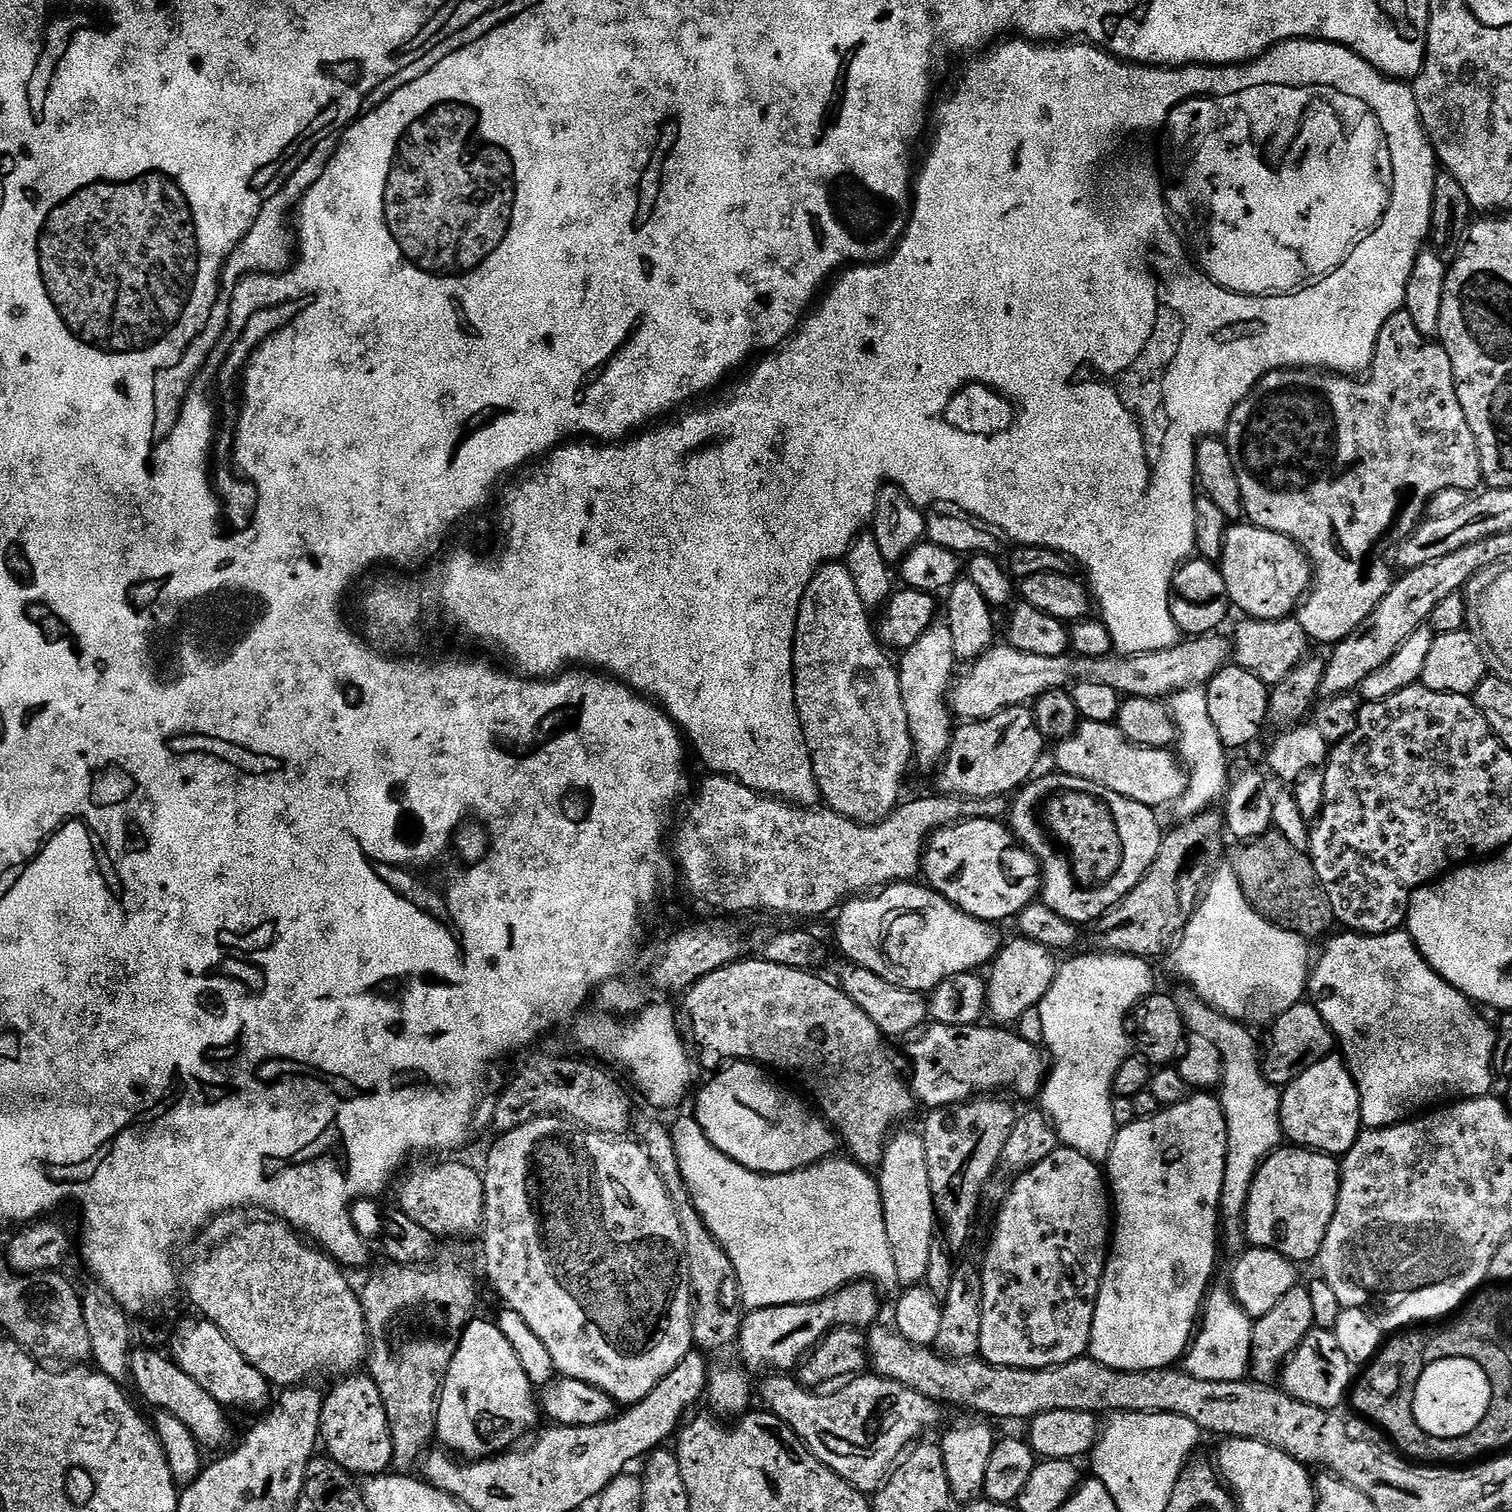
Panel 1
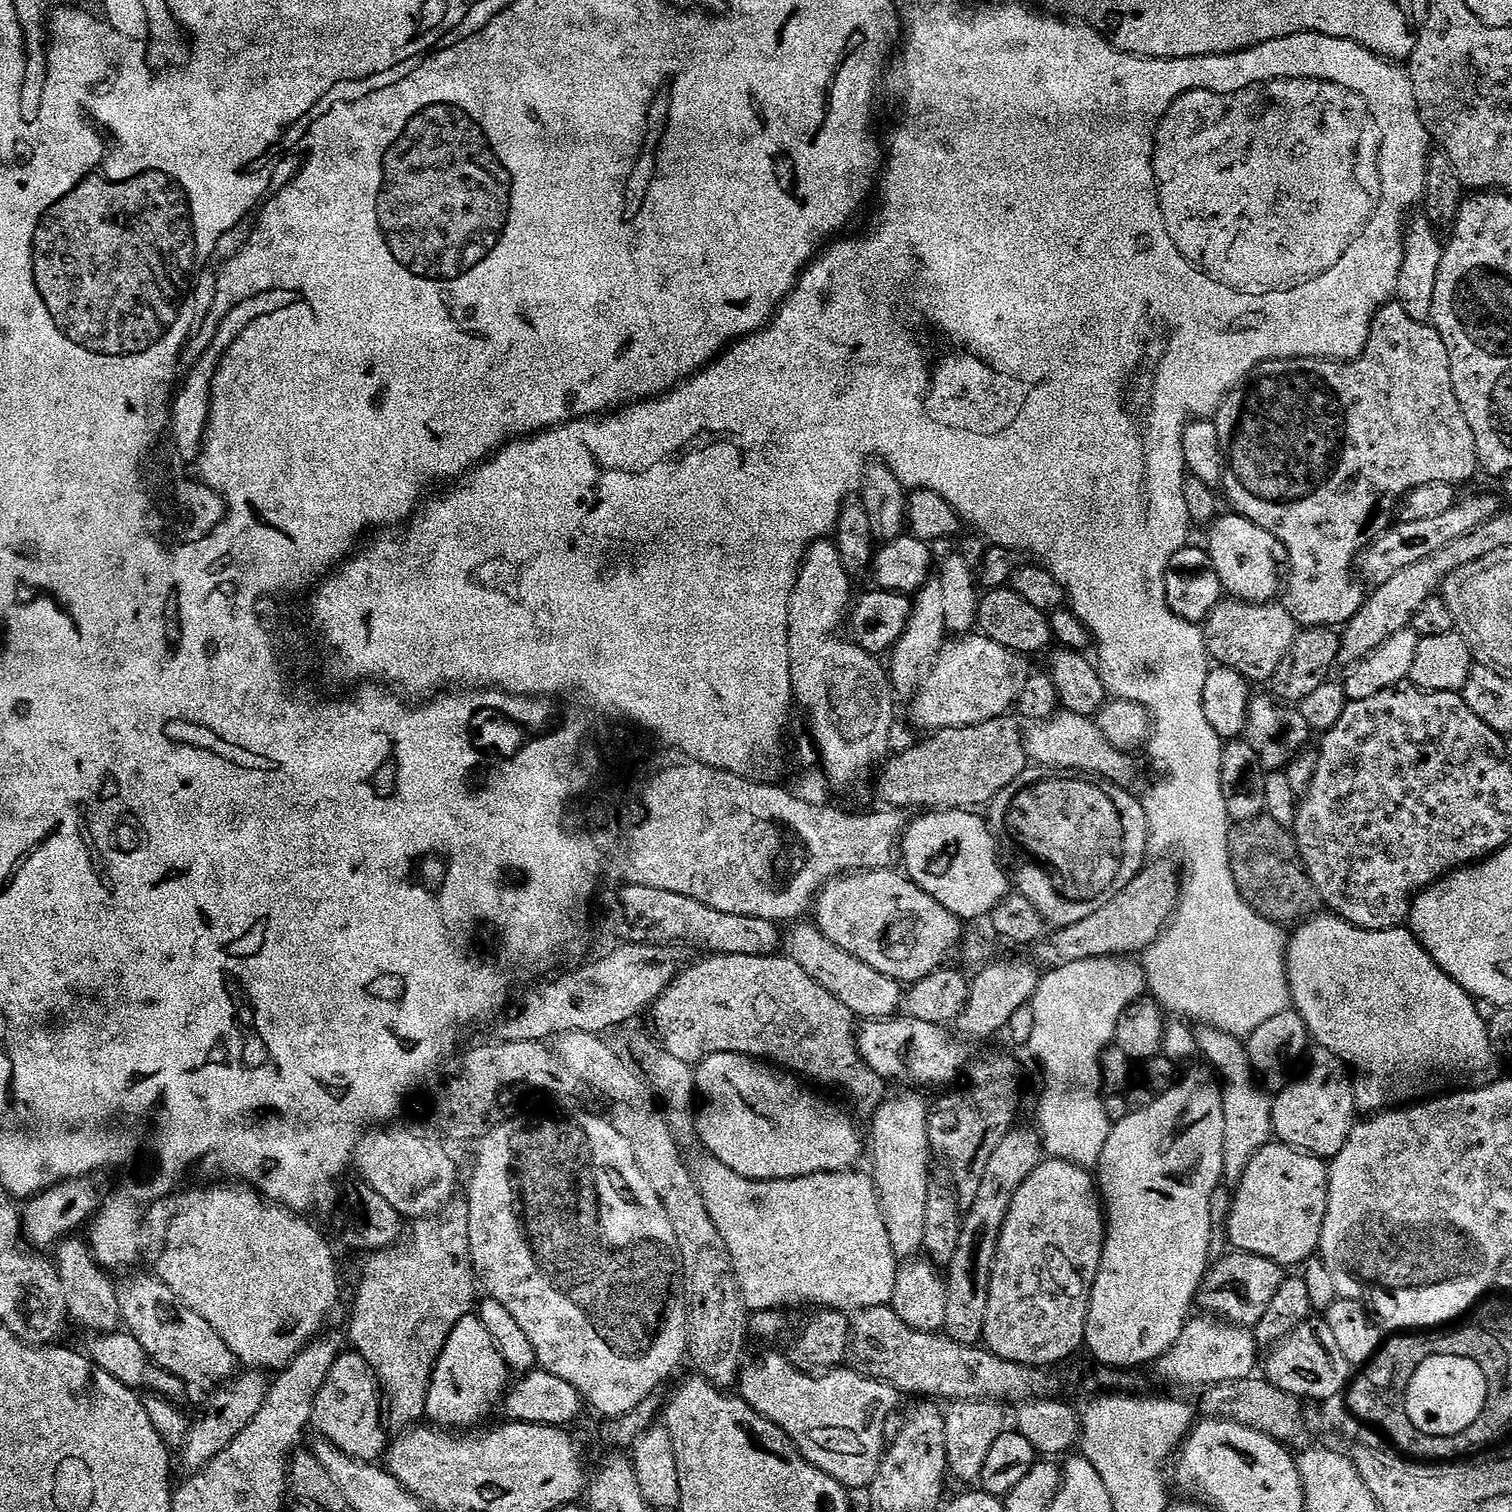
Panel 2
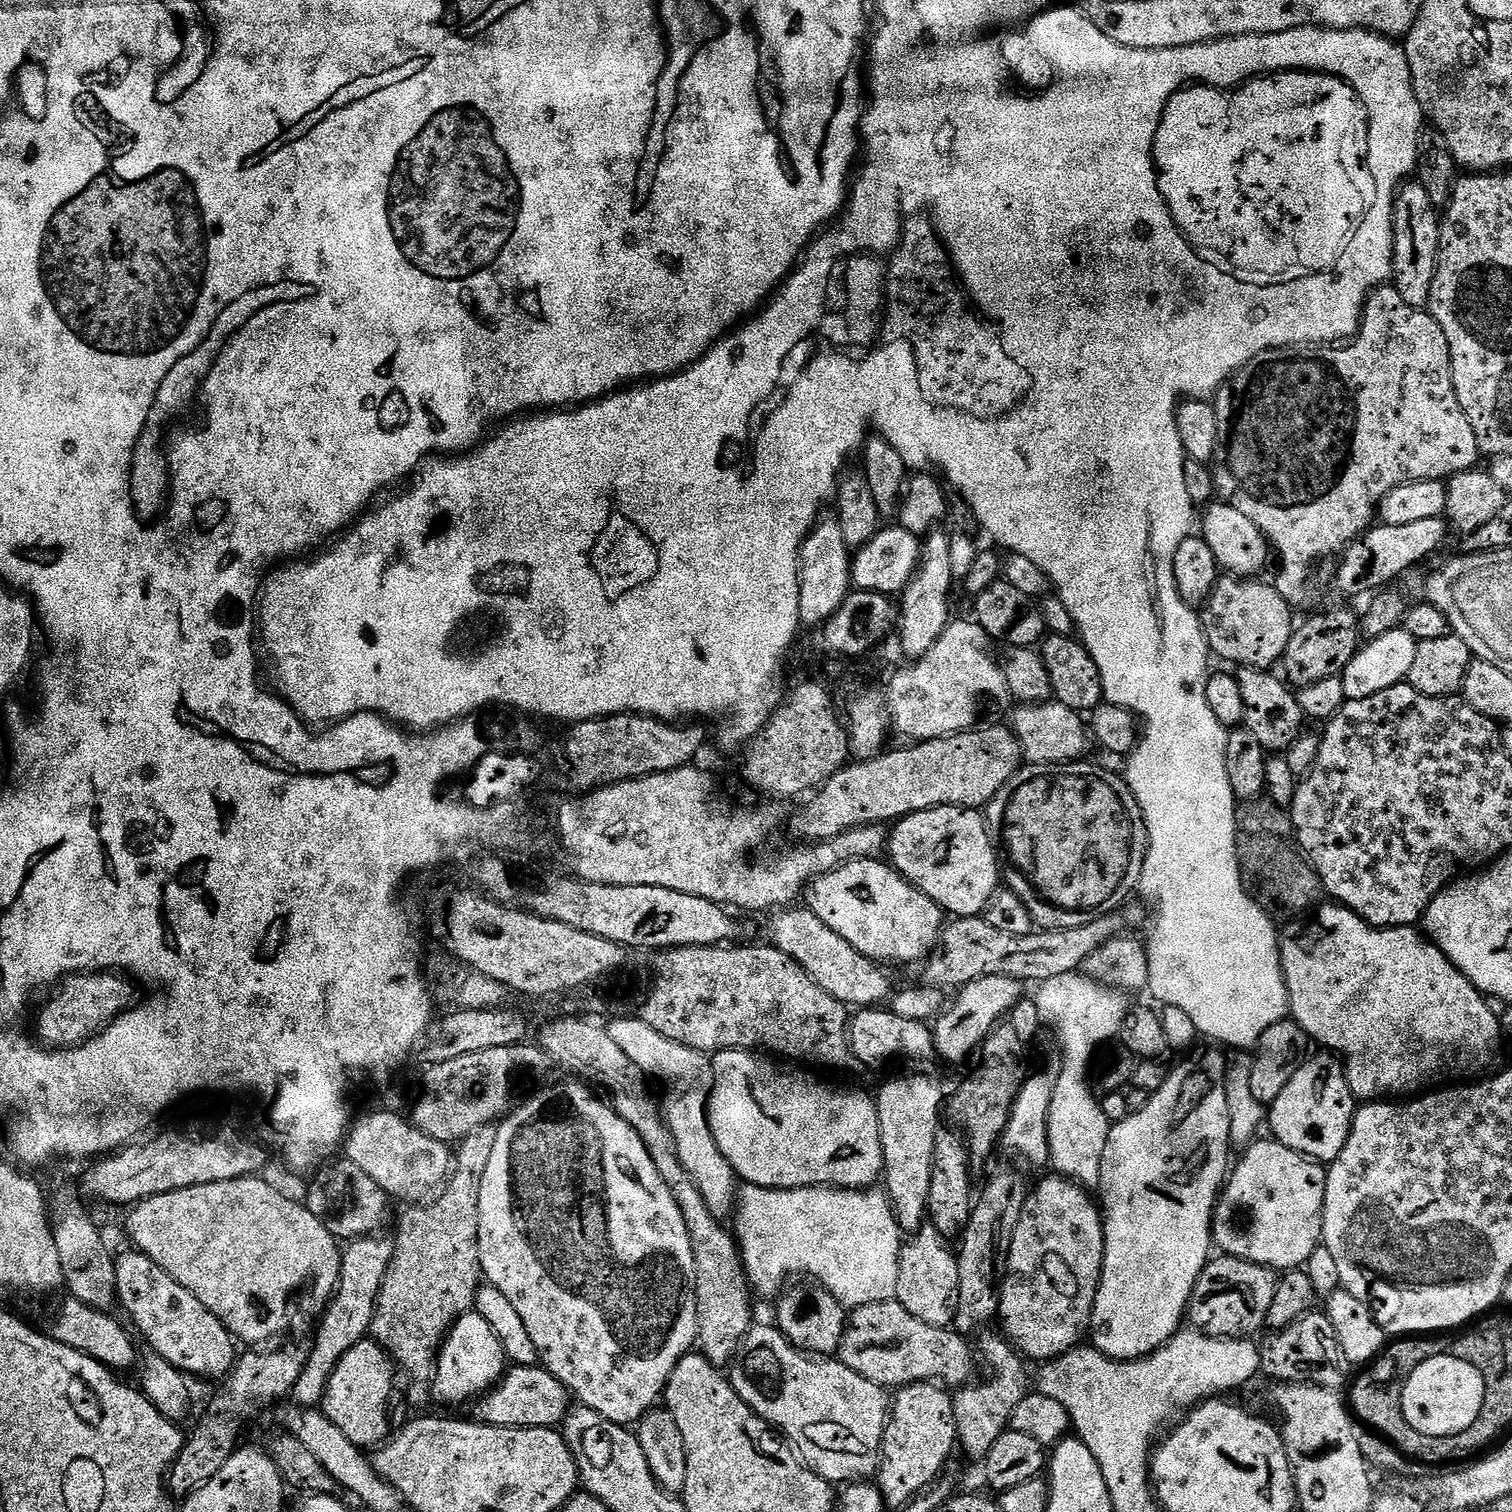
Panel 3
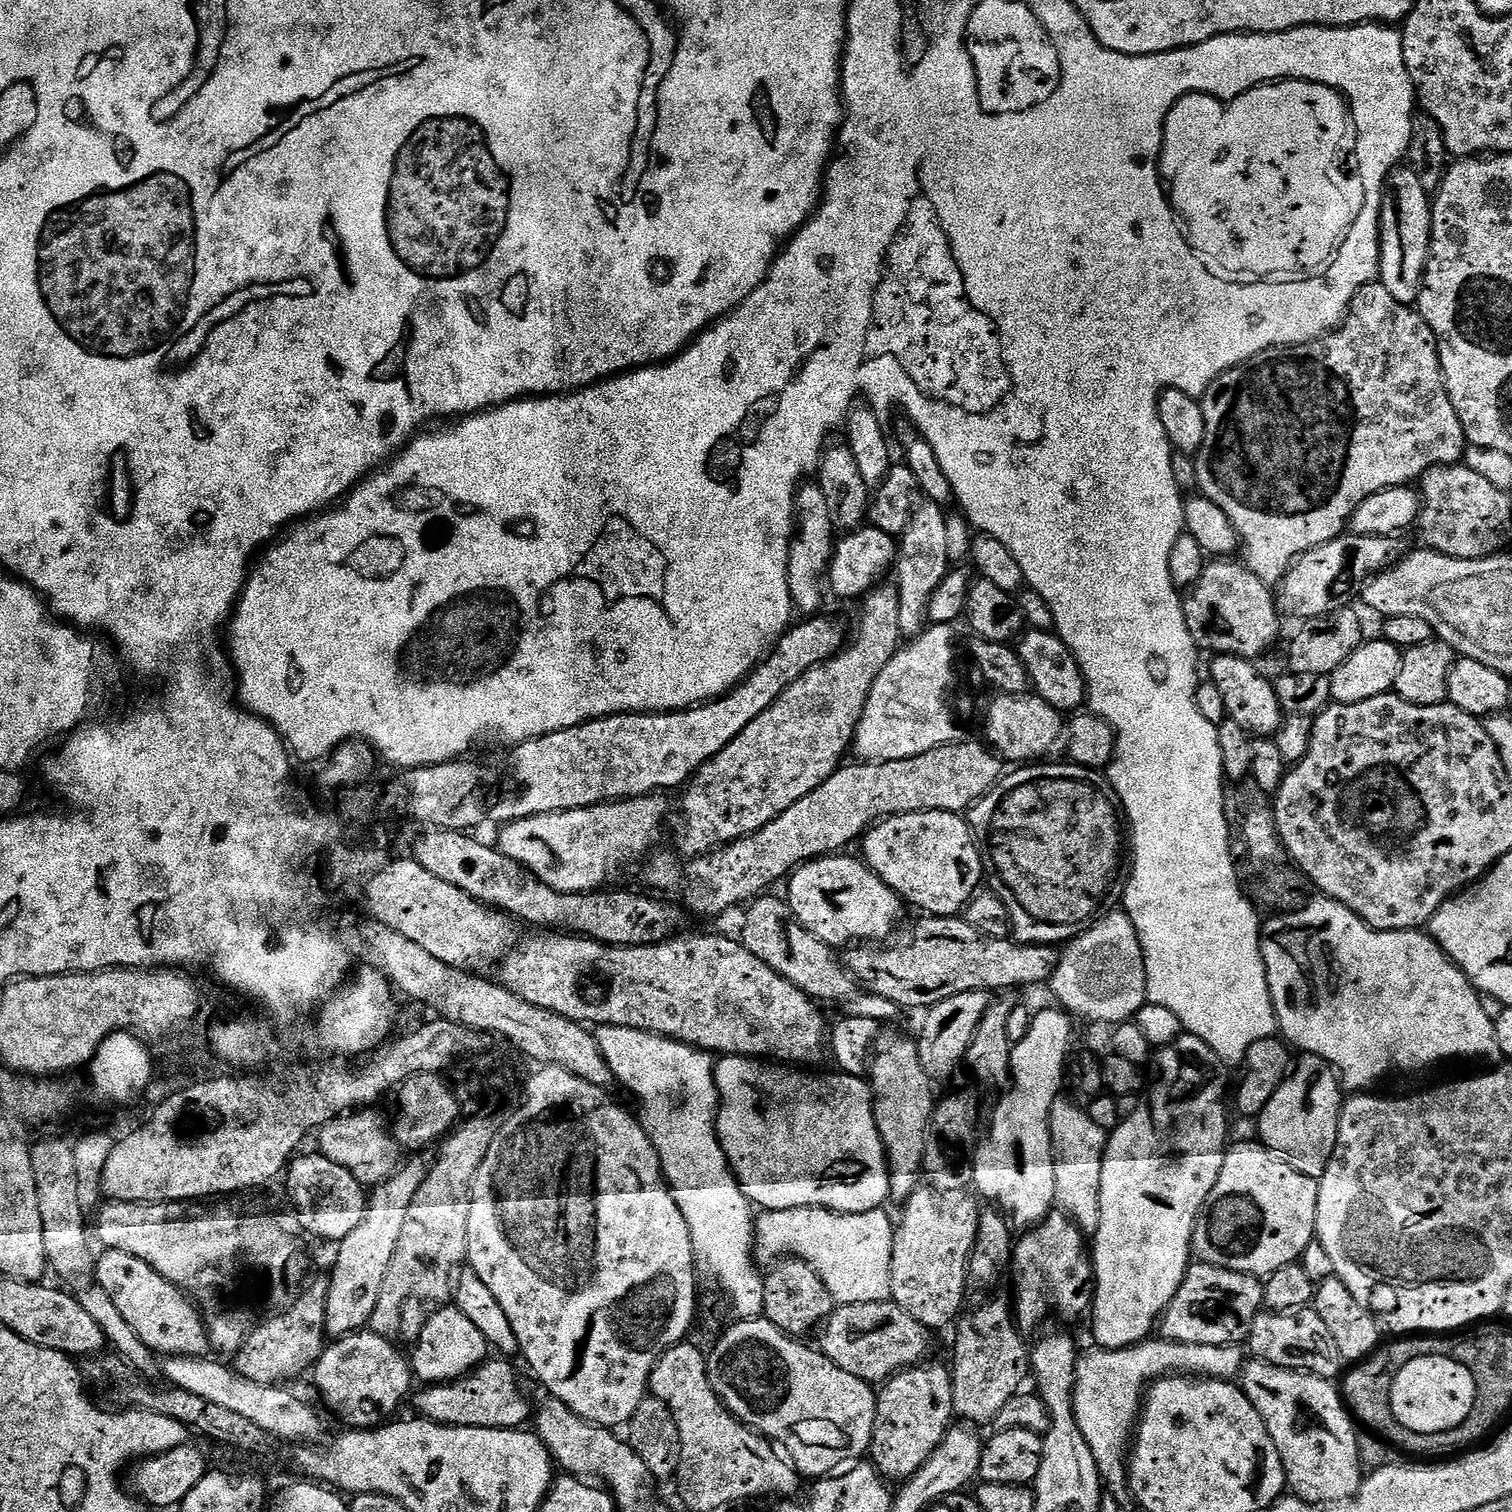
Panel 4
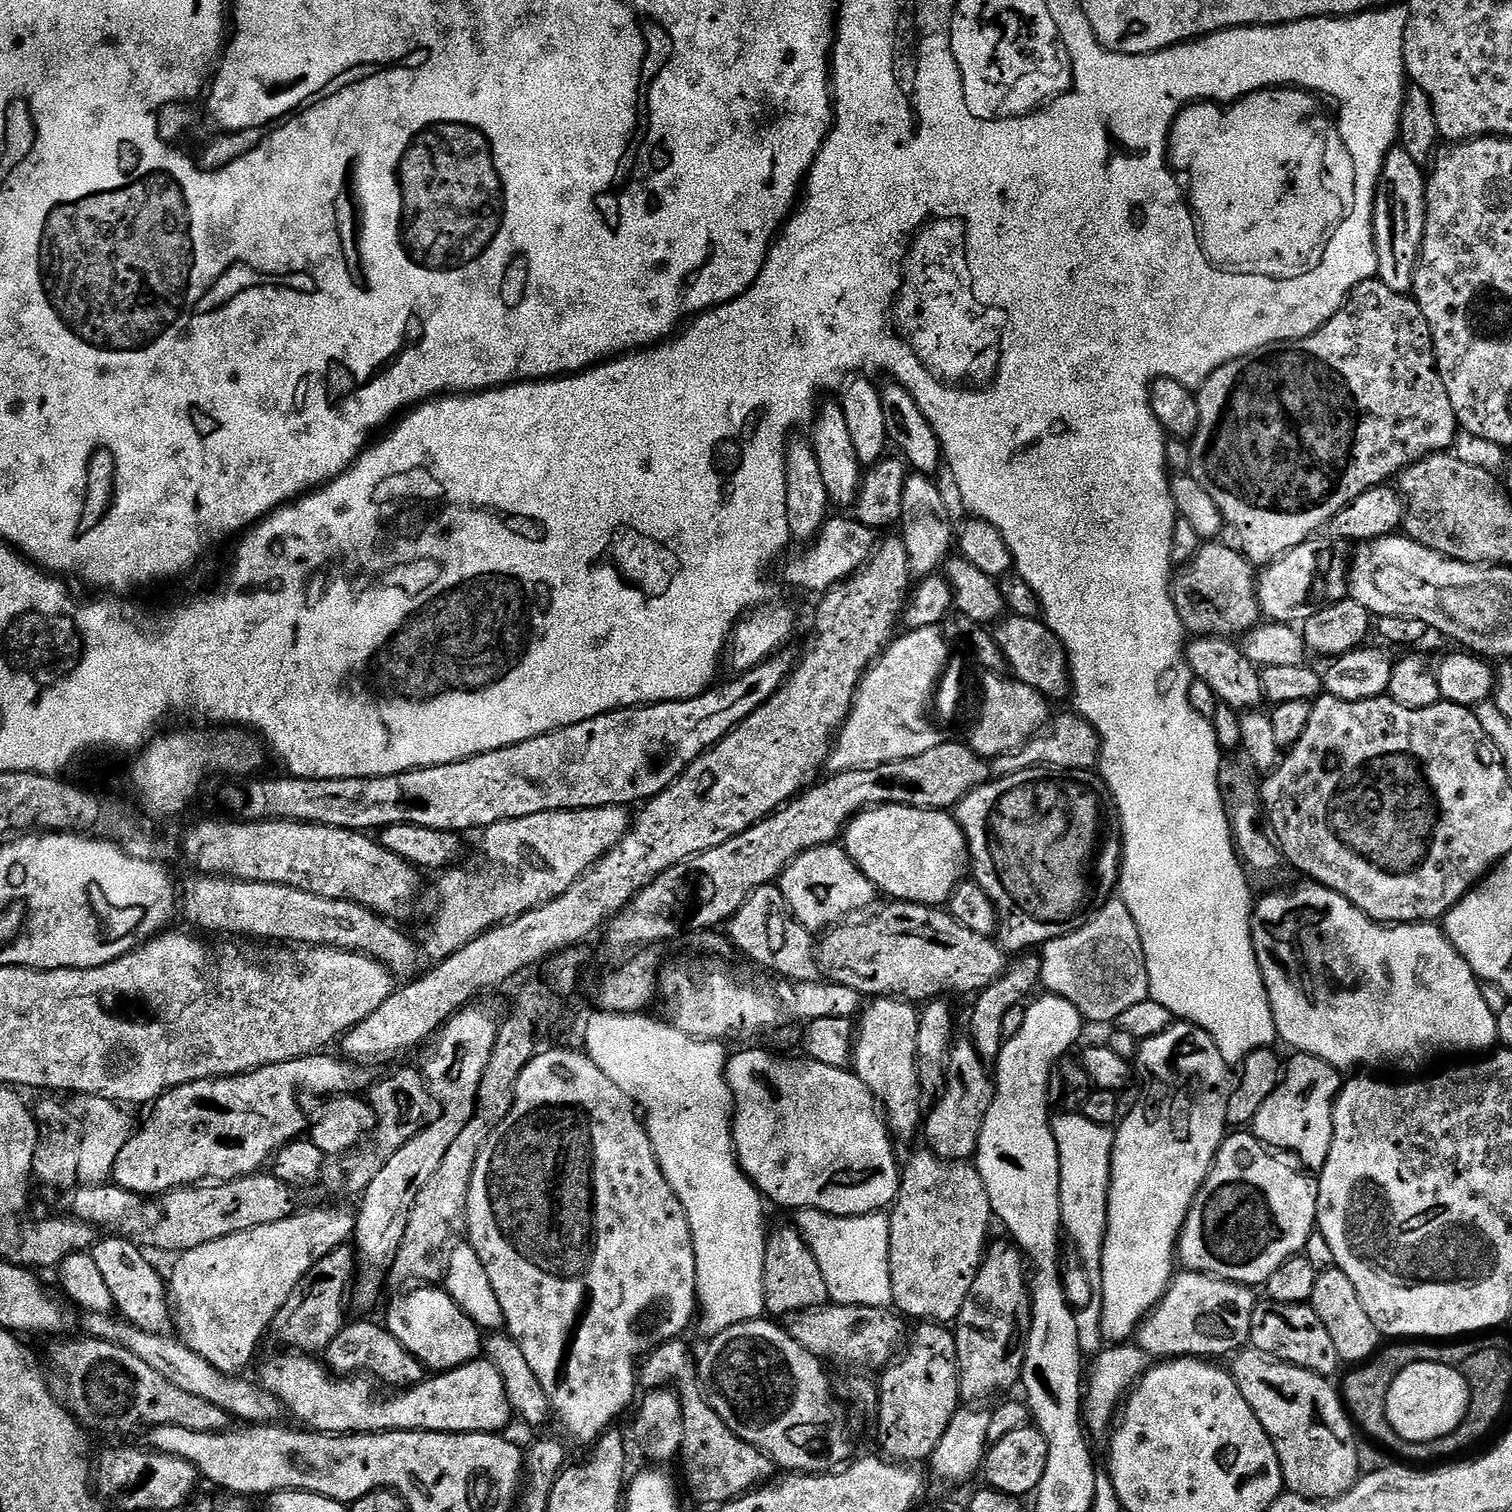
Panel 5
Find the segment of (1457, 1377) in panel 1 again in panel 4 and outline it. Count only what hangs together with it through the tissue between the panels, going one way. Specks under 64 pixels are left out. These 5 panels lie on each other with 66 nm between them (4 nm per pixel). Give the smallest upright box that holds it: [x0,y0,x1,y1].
[1390,1354,1476,1436]

